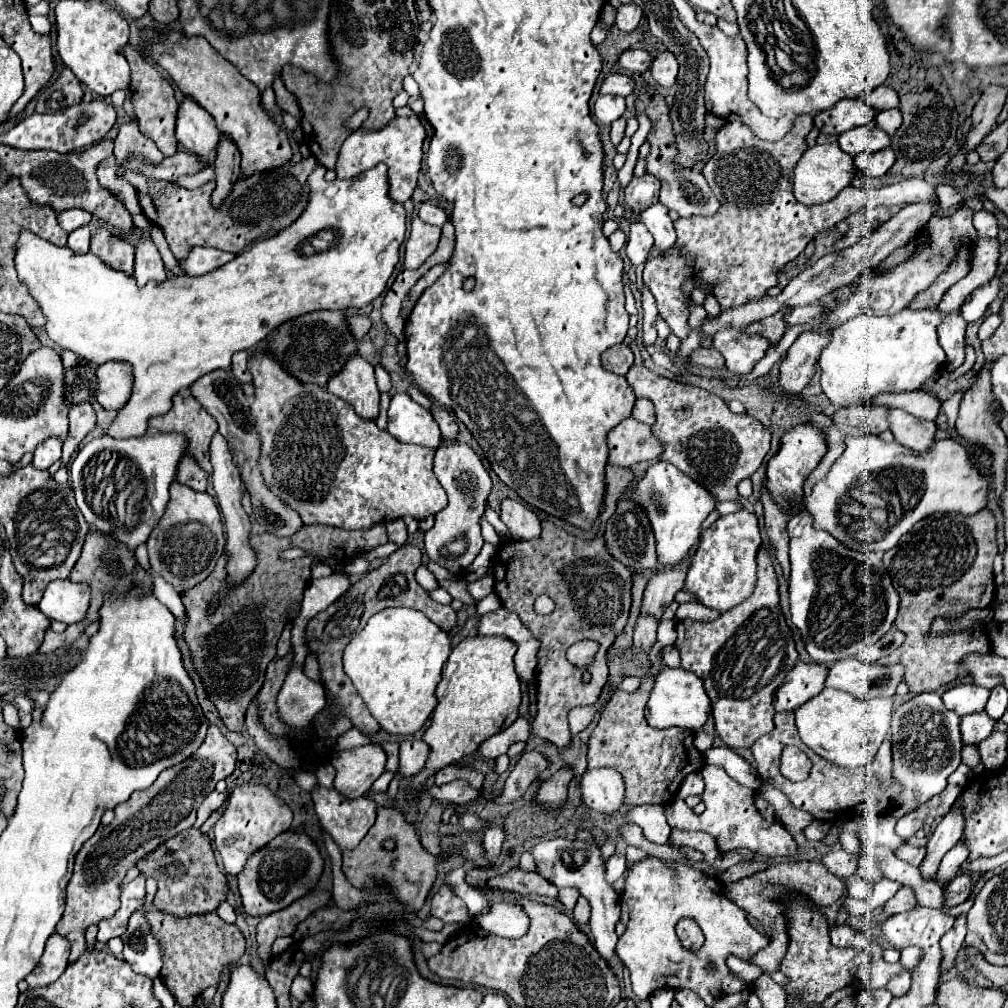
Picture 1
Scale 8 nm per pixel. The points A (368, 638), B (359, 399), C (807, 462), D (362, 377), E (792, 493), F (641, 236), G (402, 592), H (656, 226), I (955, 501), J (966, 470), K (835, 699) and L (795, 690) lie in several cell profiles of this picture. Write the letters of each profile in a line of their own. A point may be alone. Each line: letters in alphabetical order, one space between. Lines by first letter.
A
B D
C E
F
G
H
I J
K
L

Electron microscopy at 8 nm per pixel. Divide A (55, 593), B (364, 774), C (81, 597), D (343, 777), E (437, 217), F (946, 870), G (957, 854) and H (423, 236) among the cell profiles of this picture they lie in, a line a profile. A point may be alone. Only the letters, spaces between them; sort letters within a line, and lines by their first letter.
A C
B D
E
F G
H

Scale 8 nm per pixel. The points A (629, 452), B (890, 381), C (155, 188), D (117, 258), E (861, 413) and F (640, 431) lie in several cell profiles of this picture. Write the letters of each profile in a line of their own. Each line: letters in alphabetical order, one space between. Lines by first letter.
A F
B
C
D
E

